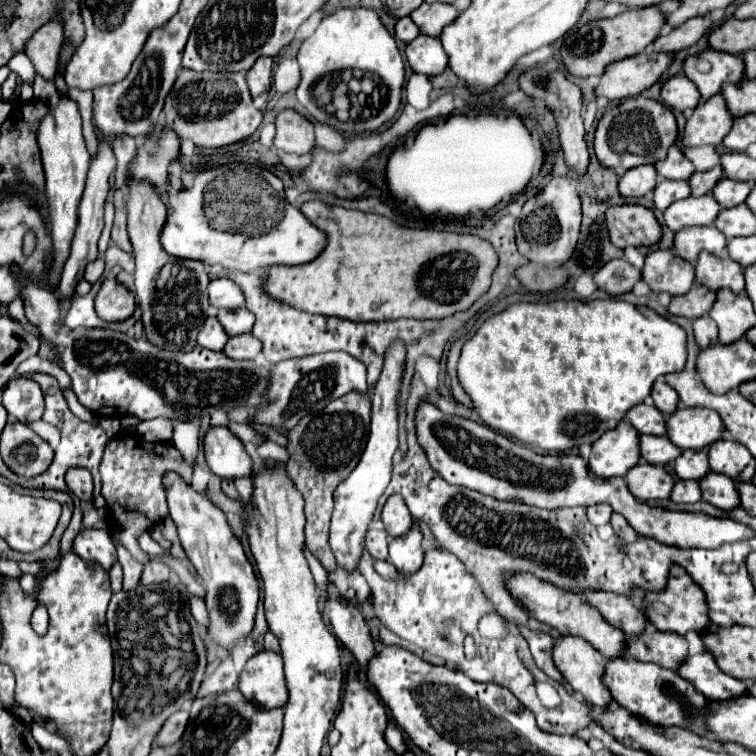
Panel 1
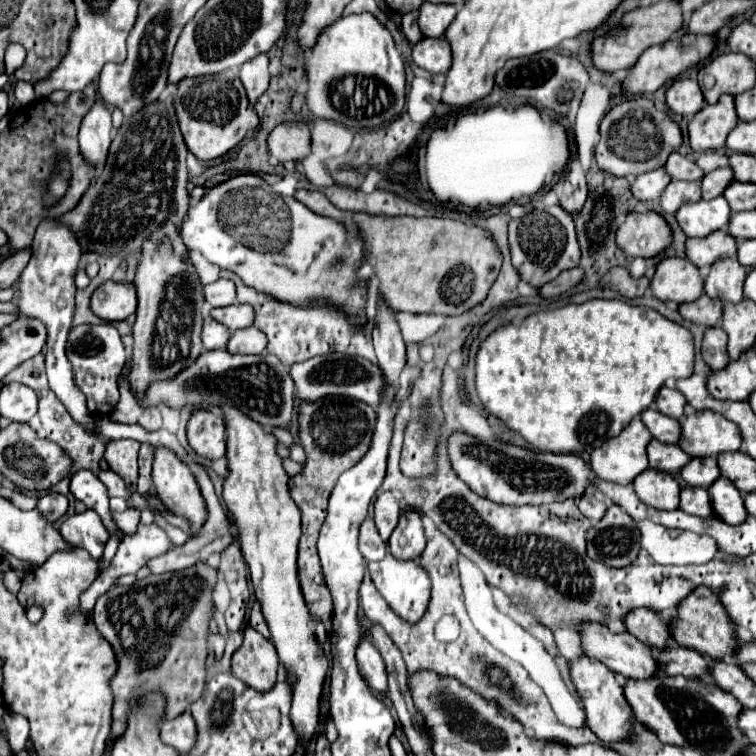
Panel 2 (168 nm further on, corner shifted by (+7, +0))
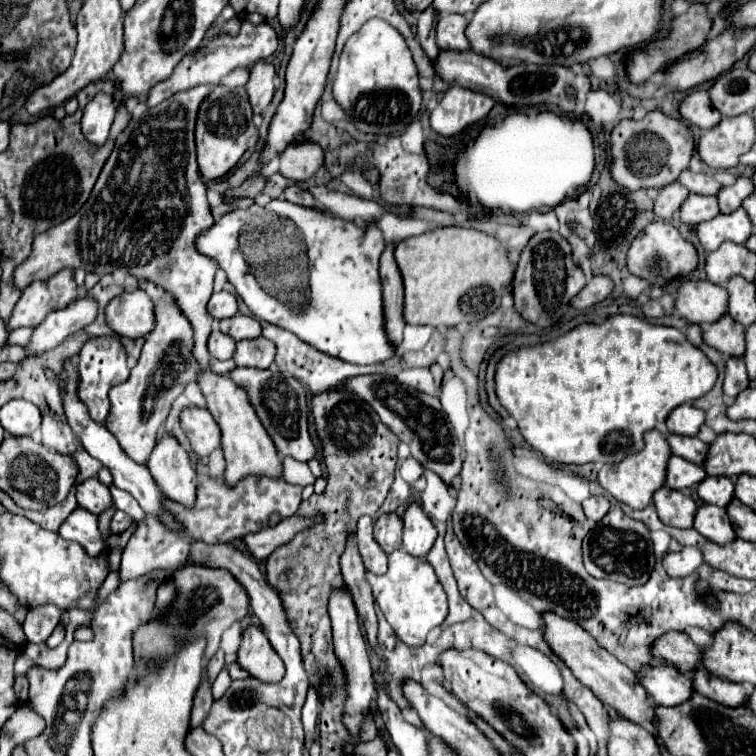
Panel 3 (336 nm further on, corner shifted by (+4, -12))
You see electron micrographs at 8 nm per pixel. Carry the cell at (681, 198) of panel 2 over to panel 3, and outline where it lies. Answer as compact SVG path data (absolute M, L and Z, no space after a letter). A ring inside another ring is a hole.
M688 194L688 198L680 206L680 220L684 224L700 224L706 220L712 220L720 210L716 208L714 196L700 196L700 194Z

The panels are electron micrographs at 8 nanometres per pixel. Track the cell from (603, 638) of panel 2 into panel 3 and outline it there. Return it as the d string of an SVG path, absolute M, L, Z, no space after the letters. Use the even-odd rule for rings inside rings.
M644 664L636 676L638 682L646 688L648 696L652 696L660 706L682 704L688 694L694 692L692 680L672 666Z

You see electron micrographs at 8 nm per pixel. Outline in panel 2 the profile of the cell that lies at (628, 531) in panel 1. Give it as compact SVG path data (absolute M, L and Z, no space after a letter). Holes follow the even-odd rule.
M613 504L605 512L605 516L595 524L595 528L587 532L587 544L591 546L589 556L593 556L597 562L603 562L605 566L611 566L611 568L625 568L633 564L633 560L637 560L637 554L641 550L641 536L635 520L621 506Z

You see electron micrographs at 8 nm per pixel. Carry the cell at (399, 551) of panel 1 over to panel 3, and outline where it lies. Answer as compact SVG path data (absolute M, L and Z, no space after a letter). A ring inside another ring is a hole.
M410 504L404 514L402 550L414 558L424 558L436 540L436 528L418 504Z

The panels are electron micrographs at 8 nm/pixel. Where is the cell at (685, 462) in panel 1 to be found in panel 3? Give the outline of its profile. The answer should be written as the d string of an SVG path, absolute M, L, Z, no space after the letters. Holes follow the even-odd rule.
M706 476L698 484L698 496L706 504L726 506L728 500L734 496L734 480L724 478L724 476Z

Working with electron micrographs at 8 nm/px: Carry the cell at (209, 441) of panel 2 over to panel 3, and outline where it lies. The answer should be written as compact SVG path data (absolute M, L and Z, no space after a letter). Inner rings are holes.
M186 408L180 416L182 430L190 440L190 446L198 458L210 456L218 450L220 444L220 428L212 414L204 408Z

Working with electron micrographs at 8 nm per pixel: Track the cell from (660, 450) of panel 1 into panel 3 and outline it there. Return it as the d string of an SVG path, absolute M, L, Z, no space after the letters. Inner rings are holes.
M670 456L668 472L666 472L666 486L672 490L684 490L692 484L698 484L706 478L706 472L700 464L692 464L684 458Z

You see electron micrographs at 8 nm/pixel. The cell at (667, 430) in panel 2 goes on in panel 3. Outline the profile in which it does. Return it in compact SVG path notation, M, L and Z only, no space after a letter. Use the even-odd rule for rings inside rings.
M668 434L666 436L672 454L694 462L694 464L702 464L704 462L704 452L708 450L706 442L700 442L694 436L678 436L678 434Z

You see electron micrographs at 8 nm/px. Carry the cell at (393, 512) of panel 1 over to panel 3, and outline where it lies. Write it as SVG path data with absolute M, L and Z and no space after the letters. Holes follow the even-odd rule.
M396 512L382 514L374 522L374 536L386 554L398 550L402 542L402 518Z

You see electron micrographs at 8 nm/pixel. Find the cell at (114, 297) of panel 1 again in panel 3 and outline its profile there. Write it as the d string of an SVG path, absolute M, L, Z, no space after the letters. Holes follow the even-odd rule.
M144 290L122 292L104 310L106 324L126 338L142 338L154 328L154 304Z

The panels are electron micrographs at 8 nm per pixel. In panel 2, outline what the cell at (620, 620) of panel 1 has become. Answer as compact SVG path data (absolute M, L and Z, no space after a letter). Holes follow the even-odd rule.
M637 608L629 612L625 618L625 626L629 634L637 636L643 644L651 648L665 650L665 646L669 646L669 640L671 640L669 622L651 610Z

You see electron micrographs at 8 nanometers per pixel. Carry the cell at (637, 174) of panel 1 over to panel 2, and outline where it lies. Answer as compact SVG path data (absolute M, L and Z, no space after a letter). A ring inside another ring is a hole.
M665 168L645 172L637 176L637 180L631 184L633 196L637 200L659 200L661 192L667 188L669 182L671 182L671 176L665 172Z

